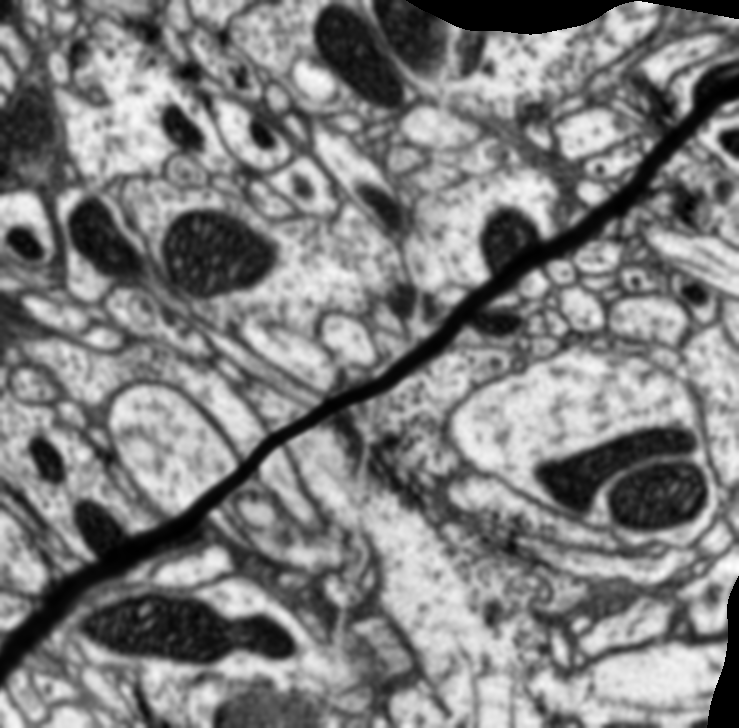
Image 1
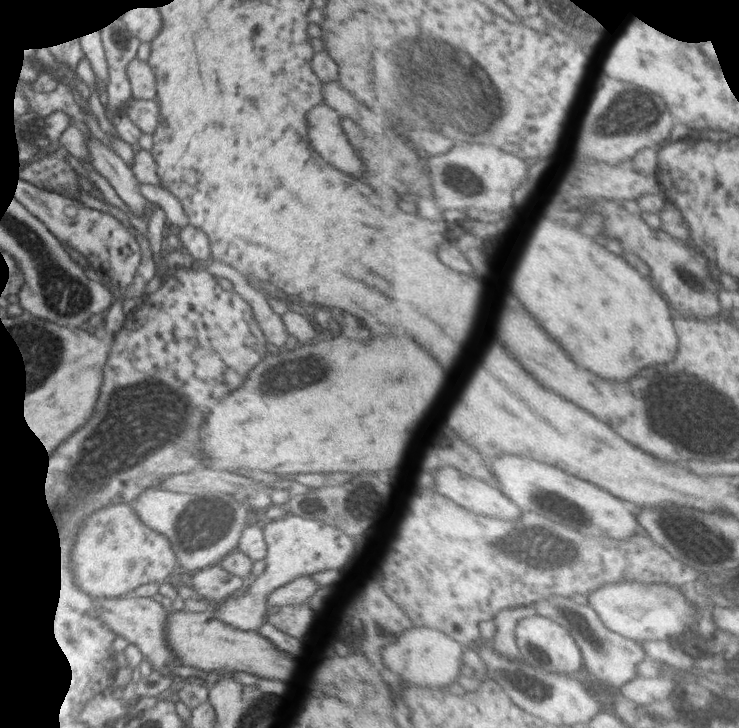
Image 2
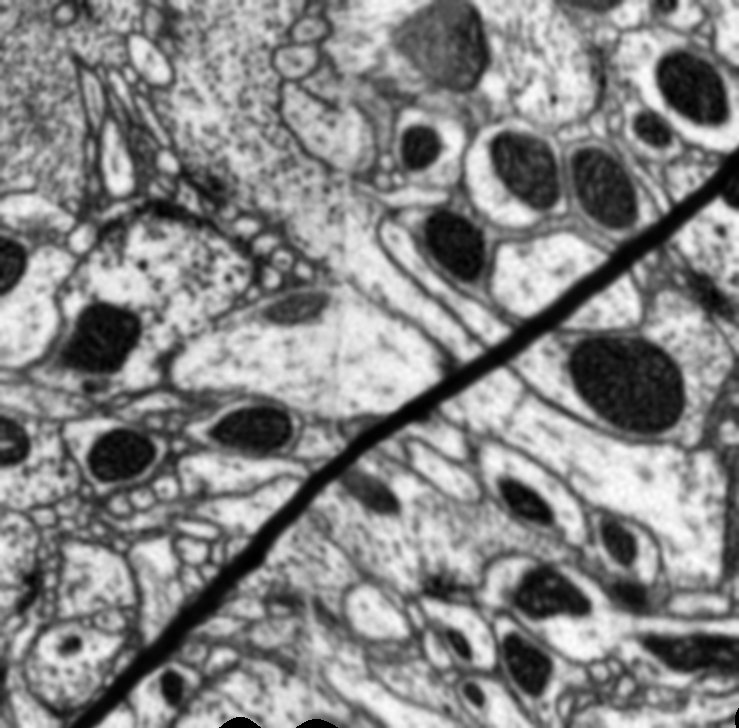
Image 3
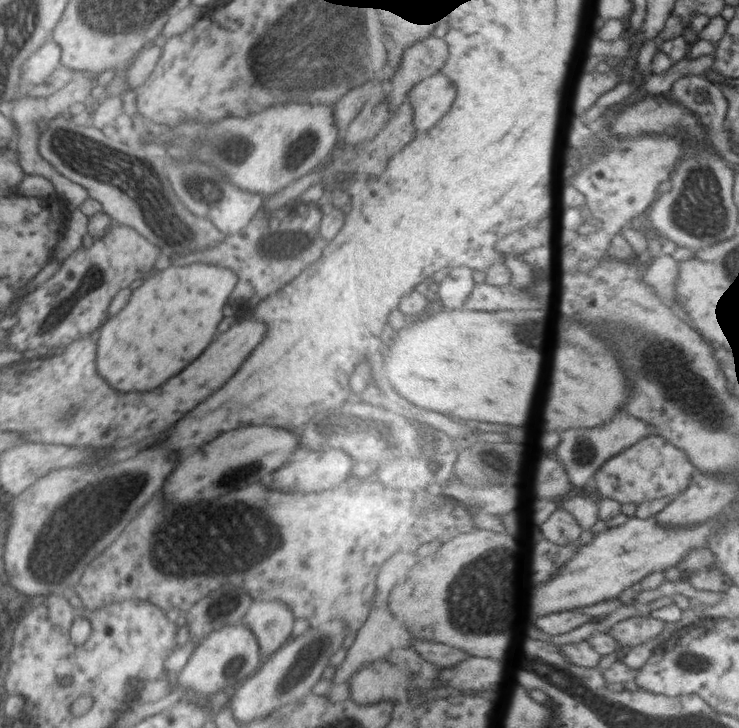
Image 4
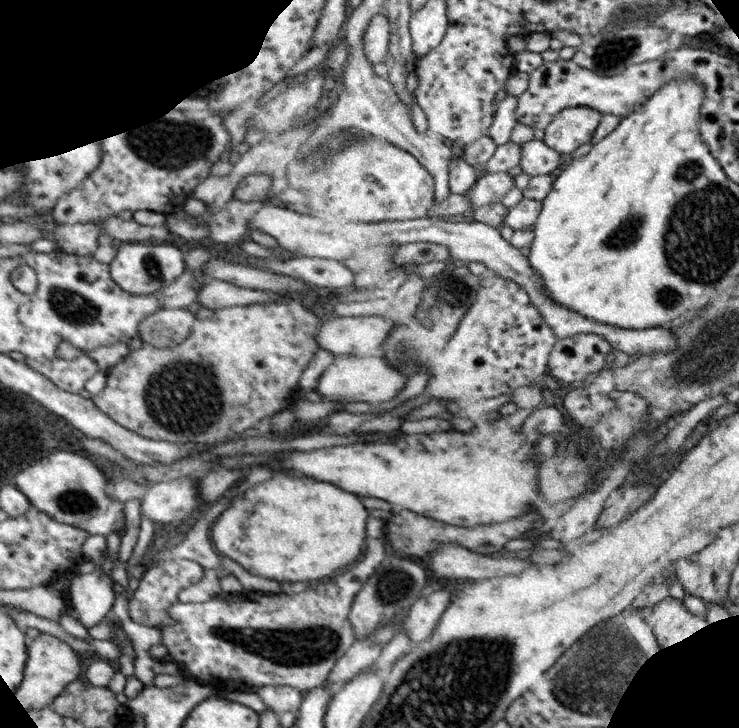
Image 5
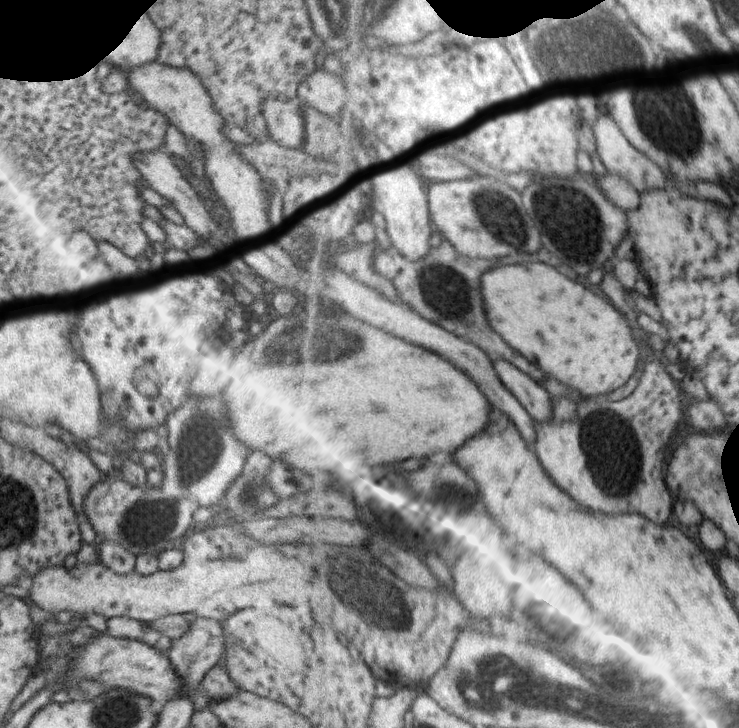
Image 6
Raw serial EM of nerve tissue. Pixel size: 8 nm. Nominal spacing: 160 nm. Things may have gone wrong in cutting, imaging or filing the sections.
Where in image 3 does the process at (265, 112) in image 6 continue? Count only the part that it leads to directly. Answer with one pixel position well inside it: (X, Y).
(294, 61)

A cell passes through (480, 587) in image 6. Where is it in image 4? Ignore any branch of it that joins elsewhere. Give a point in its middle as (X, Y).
(322, 468)

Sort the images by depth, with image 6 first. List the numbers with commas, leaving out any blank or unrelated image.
6, 3, 2, 4, 1, 5

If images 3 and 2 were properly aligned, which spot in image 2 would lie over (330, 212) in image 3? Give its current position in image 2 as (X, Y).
(368, 240)

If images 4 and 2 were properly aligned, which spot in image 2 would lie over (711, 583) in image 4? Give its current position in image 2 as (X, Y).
(87, 682)

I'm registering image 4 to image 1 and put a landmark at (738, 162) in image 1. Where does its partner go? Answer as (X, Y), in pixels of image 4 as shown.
(717, 643)

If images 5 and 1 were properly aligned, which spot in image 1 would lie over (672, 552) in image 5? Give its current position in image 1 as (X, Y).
(412, 700)

